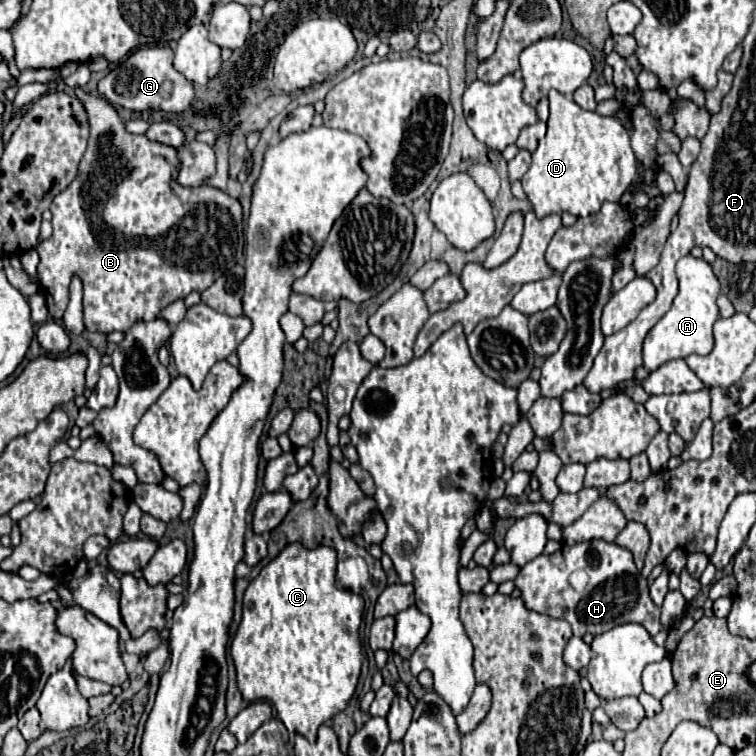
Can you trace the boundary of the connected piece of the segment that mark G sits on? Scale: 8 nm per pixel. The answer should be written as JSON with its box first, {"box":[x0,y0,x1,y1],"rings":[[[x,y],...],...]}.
{"box":[99,46,195,114],"rings":[[[141,46],[99,80],[99,94],[113,106],[123,106],[133,112],[163,110],[181,114],[195,98],[193,84],[173,68],[173,50],[169,46]]]}

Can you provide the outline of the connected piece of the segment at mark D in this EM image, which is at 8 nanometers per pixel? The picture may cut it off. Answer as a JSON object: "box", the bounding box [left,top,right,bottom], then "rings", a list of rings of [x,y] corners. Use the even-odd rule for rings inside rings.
{"box":[523,90,637,218],"rings":[[[557,90],[549,92],[549,120],[547,120],[547,134],[539,140],[537,150],[533,152],[533,164],[523,176],[523,190],[537,214],[537,218],[545,218],[549,214],[569,212],[573,216],[589,216],[595,214],[605,200],[619,202],[627,186],[637,176],[637,158],[631,150],[631,136],[627,128],[611,118],[601,116],[597,112],[583,110],[571,98],[563,96]]]}

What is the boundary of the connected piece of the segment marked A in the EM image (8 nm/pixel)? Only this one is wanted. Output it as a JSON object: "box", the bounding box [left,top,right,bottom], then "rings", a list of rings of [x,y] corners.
{"box":[643,254,721,372],"rings":[[[687,254],[677,262],[677,278],[679,278],[679,294],[673,300],[669,312],[649,330],[643,342],[643,366],[653,372],[661,364],[677,358],[687,358],[689,354],[709,354],[713,350],[713,324],[719,318],[719,308],[715,304],[721,284],[703,258],[695,258]]]}

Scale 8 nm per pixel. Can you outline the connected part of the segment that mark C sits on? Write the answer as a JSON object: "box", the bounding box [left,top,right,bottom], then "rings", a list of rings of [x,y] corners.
{"box":[231,542,363,742],"rings":[[[299,542],[287,544],[245,590],[243,620],[231,642],[231,658],[237,670],[237,686],[247,702],[269,700],[289,732],[303,734],[315,742],[317,728],[345,710],[361,674],[359,626],[363,618],[363,598],[335,586],[337,552],[329,546],[313,550]]]}

